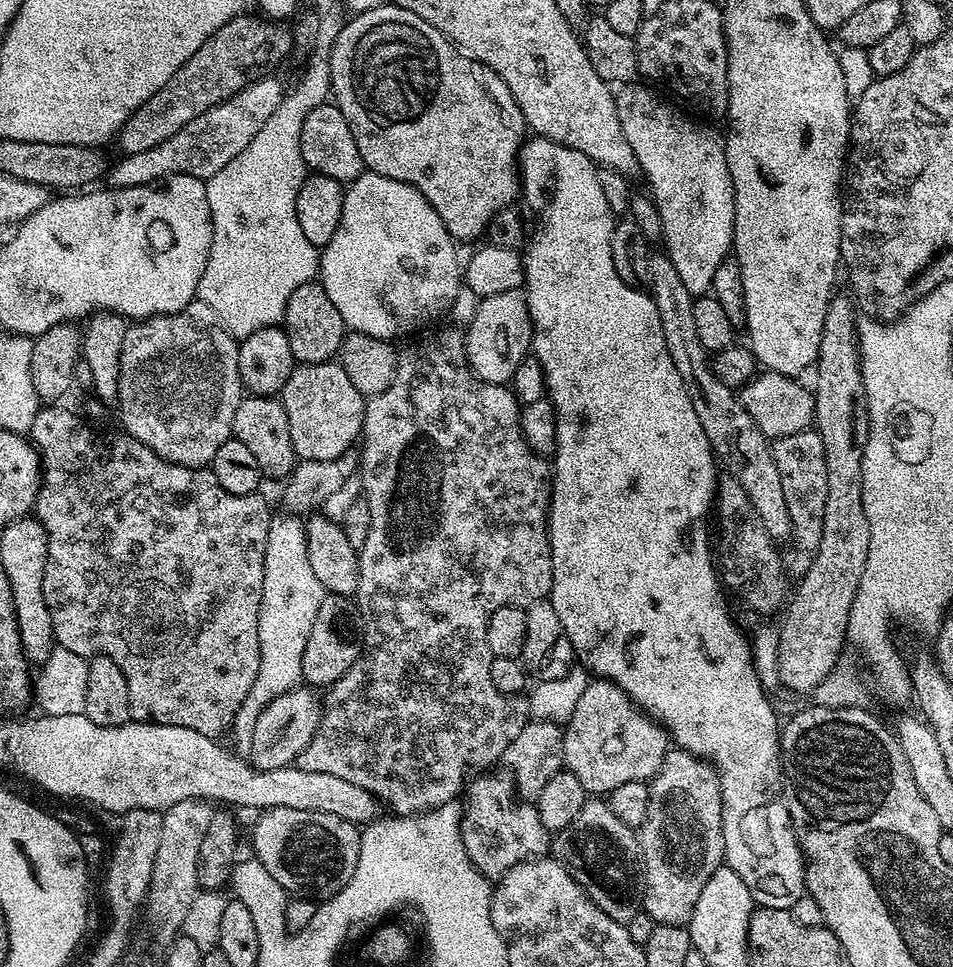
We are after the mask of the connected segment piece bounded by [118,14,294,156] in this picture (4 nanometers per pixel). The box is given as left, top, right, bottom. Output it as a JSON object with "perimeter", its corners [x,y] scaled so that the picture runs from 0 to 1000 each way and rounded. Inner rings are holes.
{"perimeter":[[[260,16],[247,17],[237,23],[237,27],[233,27],[233,31],[225,31],[225,35],[220,35],[220,39],[208,48],[208,56],[192,66],[187,77],[183,77],[183,81],[178,81],[178,85],[166,93],[166,97],[136,118],[124,138],[125,156],[129,160],[145,159],[166,151],[166,147],[174,147],[174,143],[187,139],[195,126],[204,126],[208,118],[216,118],[216,114],[241,102],[250,97],[250,93],[291,73],[289,70],[308,50],[307,34],[297,24],[282,23],[272,16]]]}

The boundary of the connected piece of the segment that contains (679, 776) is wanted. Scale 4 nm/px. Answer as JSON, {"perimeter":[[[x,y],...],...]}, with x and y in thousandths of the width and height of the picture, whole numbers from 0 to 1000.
{"perimeter":[[[706,772],[679,812],[678,846],[669,857],[674,942],[689,957],[721,957],[745,904],[761,892],[756,805],[744,787]]]}

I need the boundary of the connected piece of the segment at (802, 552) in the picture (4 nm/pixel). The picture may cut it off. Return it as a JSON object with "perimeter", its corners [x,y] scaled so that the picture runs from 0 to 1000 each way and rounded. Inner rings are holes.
{"perimeter":[[[854,445],[825,449],[825,453],[809,456],[812,469],[812,482],[816,482],[816,490],[821,490],[821,511],[825,511],[825,527],[831,537],[830,562],[835,562],[835,571],[825,575],[825,583],[835,590],[843,593],[856,574],[856,566],[863,556],[863,532],[867,532],[867,465],[863,465],[863,453]]]}

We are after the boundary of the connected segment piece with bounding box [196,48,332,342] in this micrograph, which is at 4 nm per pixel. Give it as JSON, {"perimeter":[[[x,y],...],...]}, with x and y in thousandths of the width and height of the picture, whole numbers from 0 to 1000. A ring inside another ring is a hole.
{"perimeter":[[[340,50],[336,54],[322,55],[323,75],[311,87],[311,92],[301,96],[297,108],[275,126],[275,134],[262,143],[262,151],[250,159],[250,163],[237,168],[229,180],[216,187],[216,209],[220,209],[220,225],[222,226],[222,249],[220,250],[220,267],[216,267],[216,279],[212,279],[212,292],[208,292],[206,305],[216,312],[225,325],[233,333],[233,337],[250,354],[258,351],[267,341],[289,339],[297,332],[300,325],[300,312],[304,312],[304,304],[313,300],[321,292],[332,290],[336,276],[336,261],[317,242],[317,234],[313,234],[311,210],[313,196],[317,196],[321,185],[321,175],[315,140],[317,126],[321,126],[321,118],[329,114],[329,110],[338,110],[345,102],[348,83],[340,83],[340,74],[346,74],[346,66],[340,66]]]}

